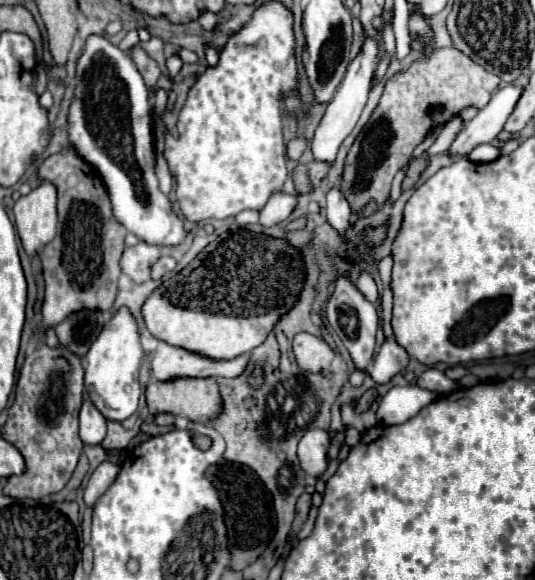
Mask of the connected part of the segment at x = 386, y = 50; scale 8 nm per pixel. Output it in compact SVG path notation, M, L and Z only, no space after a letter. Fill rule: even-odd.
M383 25L381 27L381 41L383 41L383 53L381 53L379 69L375 73L375 81L379 81L385 75L385 69L389 65L391 57L395 55L395 37L393 37L393 27L391 25Z

